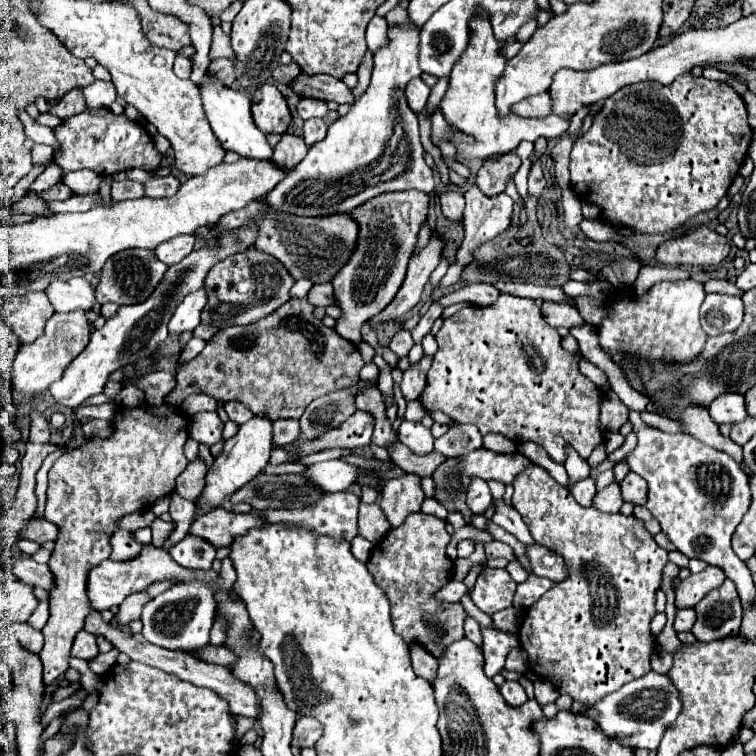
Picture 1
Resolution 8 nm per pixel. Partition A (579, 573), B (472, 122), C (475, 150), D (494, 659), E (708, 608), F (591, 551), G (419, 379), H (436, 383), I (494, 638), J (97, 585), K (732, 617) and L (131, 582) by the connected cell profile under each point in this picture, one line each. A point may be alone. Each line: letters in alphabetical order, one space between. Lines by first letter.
A F
B C
D I
E K
G
H
J L

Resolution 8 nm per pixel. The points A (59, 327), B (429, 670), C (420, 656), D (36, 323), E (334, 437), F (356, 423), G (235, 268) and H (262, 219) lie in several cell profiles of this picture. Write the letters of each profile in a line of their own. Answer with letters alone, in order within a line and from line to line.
A
B C
D
E F
G
H

